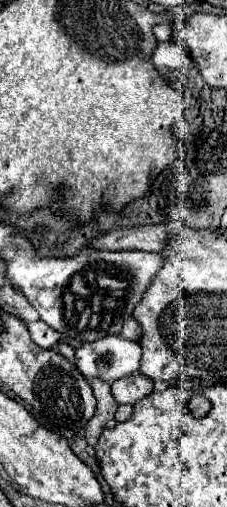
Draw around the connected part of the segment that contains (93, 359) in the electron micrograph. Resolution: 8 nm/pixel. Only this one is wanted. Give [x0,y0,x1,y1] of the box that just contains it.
[75,336,139,382]

